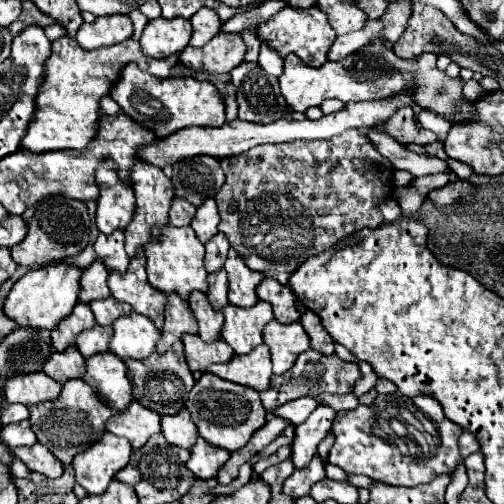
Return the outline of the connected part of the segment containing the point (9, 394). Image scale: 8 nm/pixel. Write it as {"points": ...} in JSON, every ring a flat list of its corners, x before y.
{"points":[[44,372,18,374,4,380,4,396,6,402,20,404,40,404,42,400,56,400,60,392,60,384,48,378]]}

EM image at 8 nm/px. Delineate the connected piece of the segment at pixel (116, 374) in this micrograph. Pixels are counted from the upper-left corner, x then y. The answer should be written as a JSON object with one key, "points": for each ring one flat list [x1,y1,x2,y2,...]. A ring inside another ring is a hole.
{"points":[[110,350,86,358,82,380,94,386,102,400,110,404,110,408,122,410,132,402,132,384,126,374,126,364]]}

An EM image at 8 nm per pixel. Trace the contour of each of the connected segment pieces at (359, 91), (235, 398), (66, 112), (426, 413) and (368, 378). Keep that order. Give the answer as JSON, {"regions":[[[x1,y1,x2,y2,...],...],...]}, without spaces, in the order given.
{"regions":[[[368,44,358,52,350,54,346,60,326,62,322,68,312,68,302,64,298,56,284,58,284,74,280,76,280,90,288,106,296,112,306,112,310,106,320,106,328,98,336,98,344,104,364,102,364,100,384,100,400,94,402,90,412,90,412,100,422,110,436,112,450,124,464,124,464,120,476,114,474,102,466,102,462,94,464,80,460,76,448,78,436,66,438,56,422,54,414,60,404,60,394,54,386,44]],[[204,372,200,380,196,380,194,388,188,394,186,408,190,410,192,422,196,424,200,436,206,442,220,446,228,452,246,446,250,436,266,424,266,410,262,408,262,402,258,400,258,392,254,388,222,380,208,372]],[[60,40,52,42,52,56,46,62,46,80,36,96,36,110,28,124,28,132,20,142,20,150,26,152,54,152,54,150,82,150,96,136,100,122,100,100,110,94,110,88,118,82,122,68,134,62,142,70,158,76,172,78,176,76,172,68,180,64,180,54,168,56,166,60,150,60,142,56,142,48,136,40,124,40,122,44,84,50,76,44,76,40]],[[400,392,394,394,378,394,370,406,358,406,354,410,338,412,334,420,334,434,336,442,328,460,334,466,340,466,346,474,366,474,374,480,382,480,390,486,418,486,434,480,440,474,454,472,458,462,458,436,460,426,450,422,442,406,430,396,404,396]],[[358,362,358,364,360,364,360,370,362,370,362,378,356,382,356,386,354,386,354,390,352,390,354,396,362,396,362,394,368,392,370,388,374,388,374,384,376,384,376,380,378,380,378,376,376,376,374,370,370,368,370,364,366,364,366,362]]]}

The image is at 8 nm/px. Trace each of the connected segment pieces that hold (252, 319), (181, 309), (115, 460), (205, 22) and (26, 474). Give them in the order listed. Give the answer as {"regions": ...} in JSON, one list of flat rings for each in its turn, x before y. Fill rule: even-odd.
{"regions":[[[256,302,252,308,238,308,228,304,224,310,222,338,234,348,236,354,246,354,262,342,262,328,274,318,266,302]],[[178,294,168,296,164,310,164,326,160,328,160,332,162,336,156,342,158,352,166,352,176,340,182,338,182,334,198,334,198,322,190,312,188,302,182,300]],[[104,432,94,446,74,456,72,466,76,470,76,482,88,494,102,494,112,482,114,474,128,464,130,454,132,446,126,438]],[[200,8,196,12,196,16,190,18,190,22,192,22,194,32,192,32,192,38,190,38,188,44,194,46,194,48,204,46,206,42,210,42,212,36,216,36,220,32,220,26,222,26,218,14,210,8]],[[16,456,12,458,12,464,10,464,11,474,16,478,30,479,31,471,28,470,26,465]]]}

